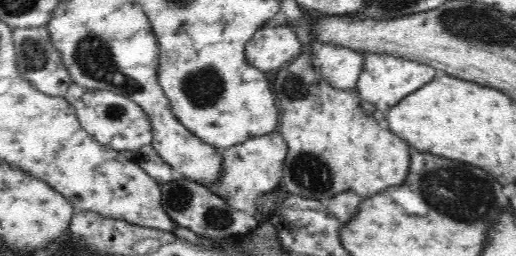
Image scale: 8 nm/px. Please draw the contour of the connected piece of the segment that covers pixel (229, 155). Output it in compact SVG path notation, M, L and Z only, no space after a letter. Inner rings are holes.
M274 130L242 144L223 149L223 165L219 179L209 188L219 197L223 197L228 206L246 213L256 213L256 202L260 196L270 194L274 188L280 187L288 145L280 131Z

